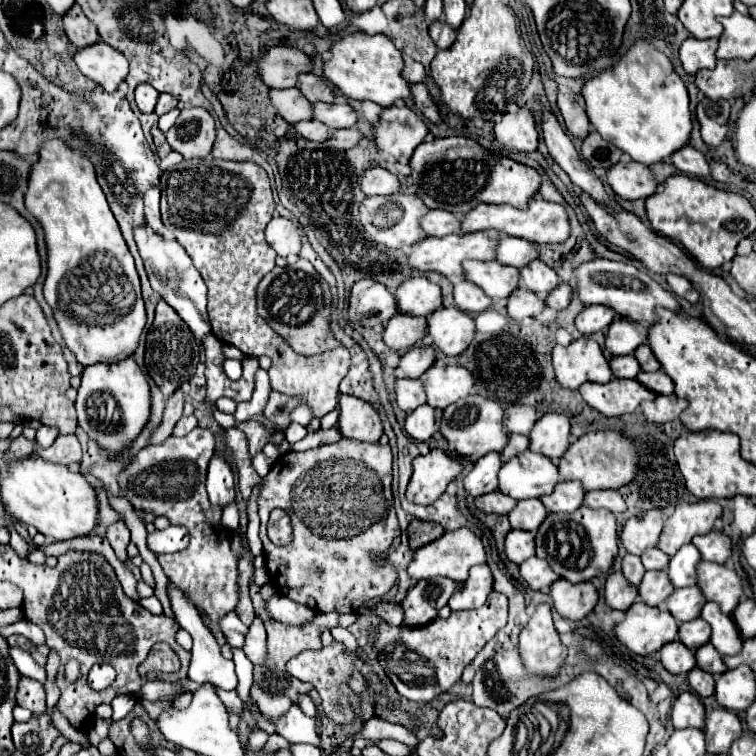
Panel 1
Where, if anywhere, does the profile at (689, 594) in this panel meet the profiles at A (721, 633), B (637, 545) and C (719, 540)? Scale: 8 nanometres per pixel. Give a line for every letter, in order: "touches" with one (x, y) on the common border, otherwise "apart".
A: touches (702, 607)
B: apart
C: apart

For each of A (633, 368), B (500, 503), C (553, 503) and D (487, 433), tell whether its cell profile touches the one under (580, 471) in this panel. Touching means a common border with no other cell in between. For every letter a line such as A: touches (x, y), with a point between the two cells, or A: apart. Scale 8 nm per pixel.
A: apart
B: apart
C: touches (576, 481)
D: apart

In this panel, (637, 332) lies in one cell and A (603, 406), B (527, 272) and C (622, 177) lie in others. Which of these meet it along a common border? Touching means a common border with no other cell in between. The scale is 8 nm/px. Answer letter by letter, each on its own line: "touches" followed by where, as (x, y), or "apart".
A: apart
B: apart
C: apart

